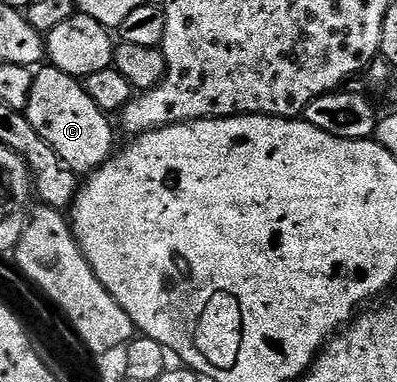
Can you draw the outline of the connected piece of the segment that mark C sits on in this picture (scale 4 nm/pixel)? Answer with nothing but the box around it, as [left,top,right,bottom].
[25,66,116,174]

